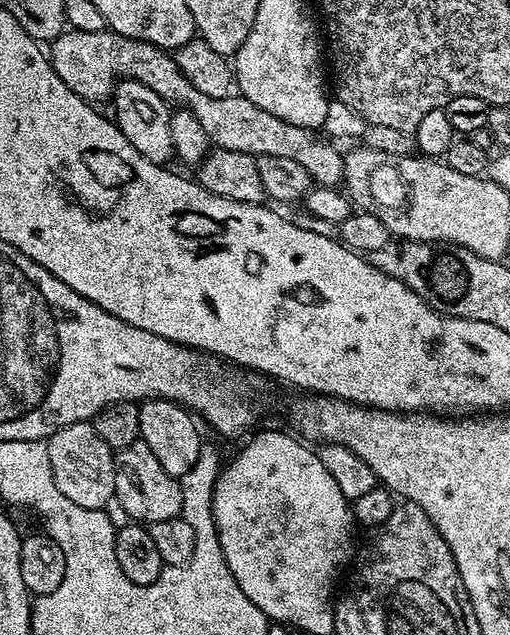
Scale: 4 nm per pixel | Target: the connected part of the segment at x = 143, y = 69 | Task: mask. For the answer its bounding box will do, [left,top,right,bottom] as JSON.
[50,29,344,187]

